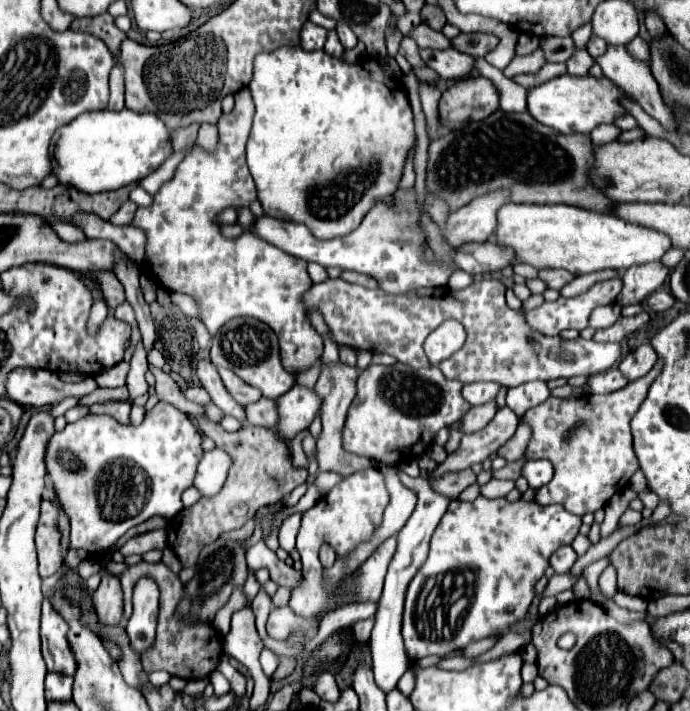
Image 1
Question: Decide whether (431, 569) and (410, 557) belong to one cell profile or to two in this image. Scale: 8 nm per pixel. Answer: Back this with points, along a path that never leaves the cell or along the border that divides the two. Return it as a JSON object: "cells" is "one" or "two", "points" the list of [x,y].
{"cells":"two","points":[[405,600],[405,595],[412,578],[426,561],[430,540],[437,527]]}

